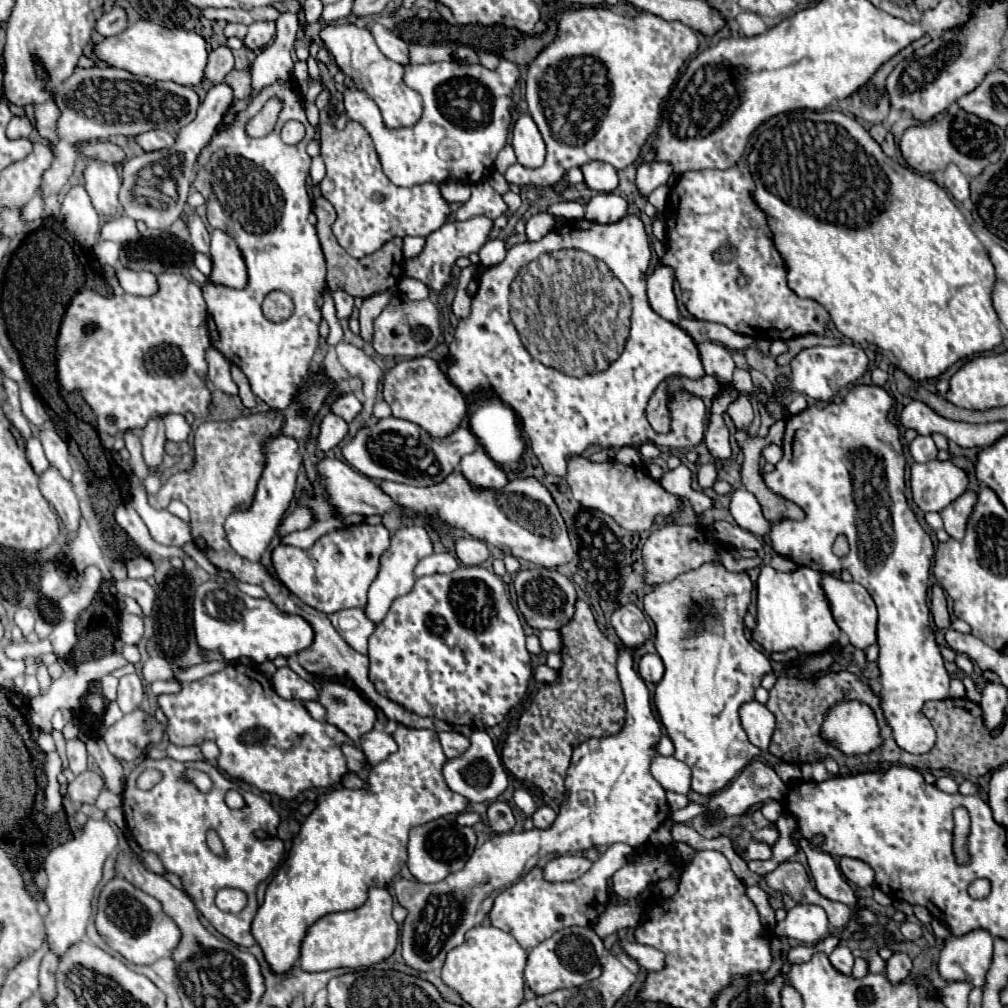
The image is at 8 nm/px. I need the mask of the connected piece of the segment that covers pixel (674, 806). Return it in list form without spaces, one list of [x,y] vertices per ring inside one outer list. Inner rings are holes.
[[[666,791],[666,799],[671,811],[682,809],[688,803],[688,797],[686,795],[677,794],[671,791]]]

